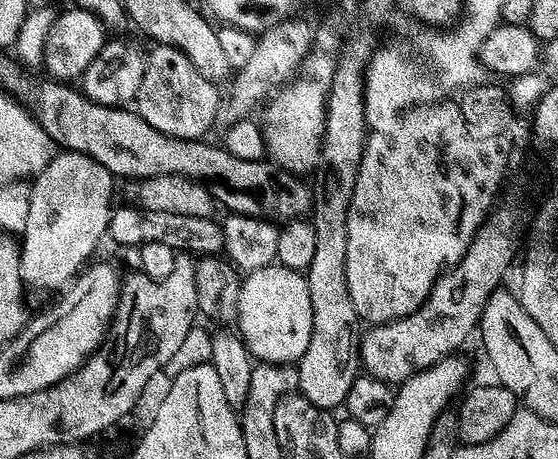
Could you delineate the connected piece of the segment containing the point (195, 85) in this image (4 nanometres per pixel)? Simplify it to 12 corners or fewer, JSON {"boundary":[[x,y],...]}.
{"boundary":[[178,47],[147,51],[136,113],[203,139],[222,94]]}

